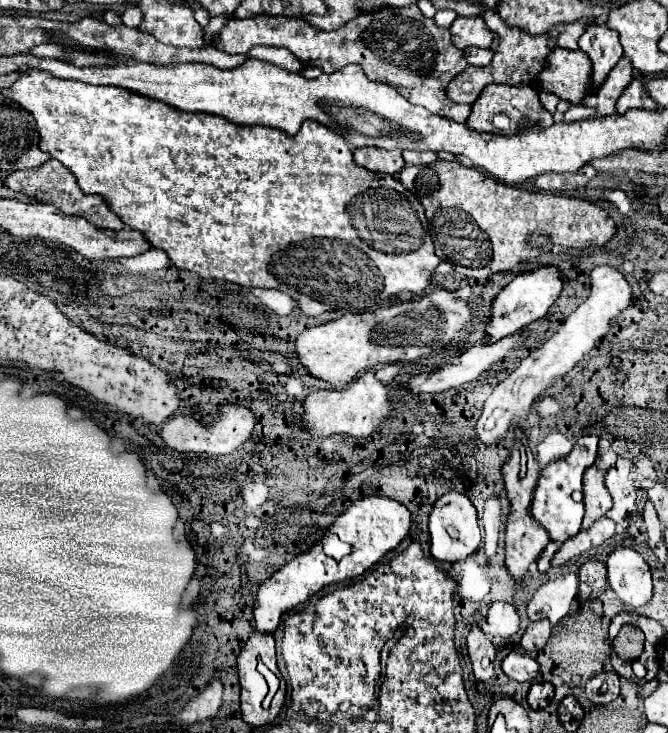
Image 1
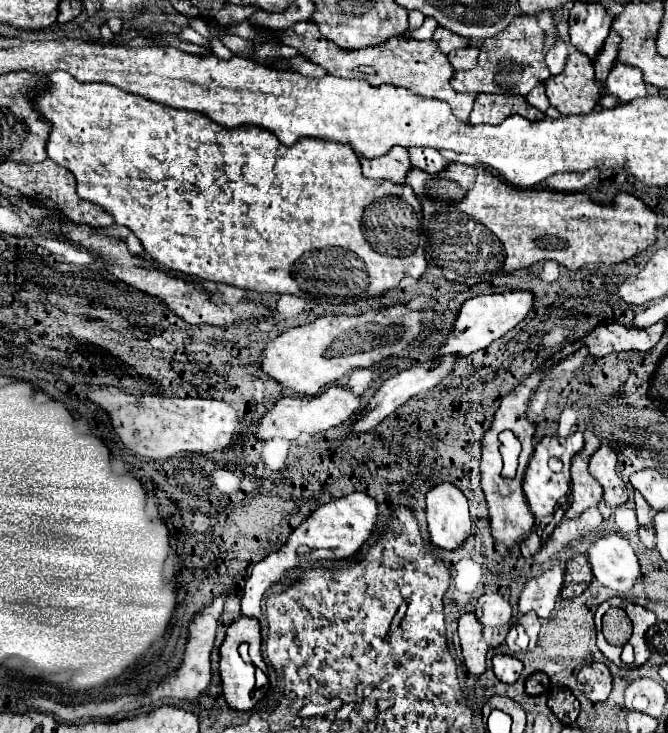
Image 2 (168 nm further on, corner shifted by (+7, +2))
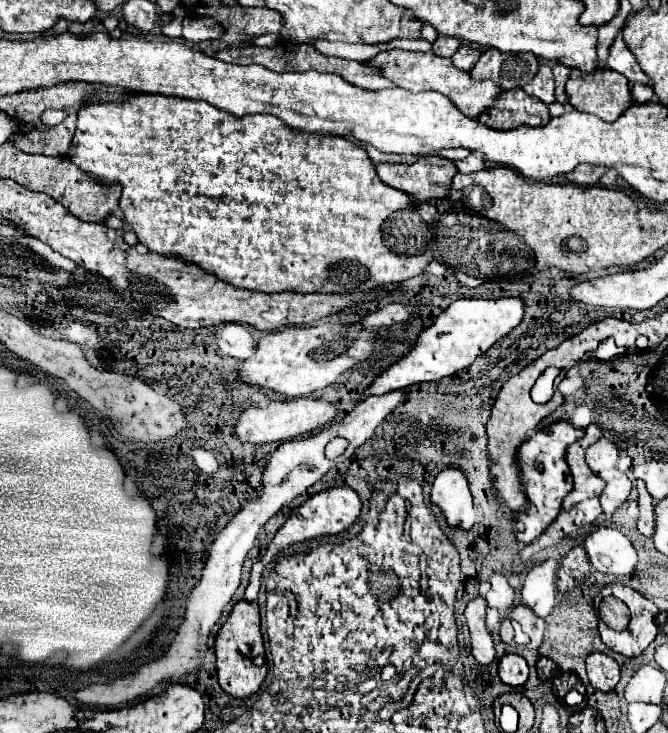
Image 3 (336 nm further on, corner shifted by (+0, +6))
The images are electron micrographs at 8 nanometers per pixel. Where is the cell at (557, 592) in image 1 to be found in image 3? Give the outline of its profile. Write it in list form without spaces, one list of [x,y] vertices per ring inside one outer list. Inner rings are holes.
[[[545,560],[543,564],[535,566],[525,578],[525,586],[521,590],[523,604],[527,604],[541,618],[549,616],[555,606],[557,570],[559,570],[557,560]]]

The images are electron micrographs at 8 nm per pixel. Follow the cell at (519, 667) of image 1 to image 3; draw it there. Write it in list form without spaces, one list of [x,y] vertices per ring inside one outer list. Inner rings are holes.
[[[505,654],[499,660],[499,678],[509,686],[521,686],[525,684],[529,676],[529,668],[523,656],[519,654]]]

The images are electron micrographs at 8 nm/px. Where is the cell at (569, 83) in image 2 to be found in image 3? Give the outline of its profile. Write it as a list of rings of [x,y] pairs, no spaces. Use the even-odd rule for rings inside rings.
[[[573,68],[565,84],[565,92],[575,110],[595,114],[607,122],[613,122],[631,104],[627,78],[609,68],[593,72]]]

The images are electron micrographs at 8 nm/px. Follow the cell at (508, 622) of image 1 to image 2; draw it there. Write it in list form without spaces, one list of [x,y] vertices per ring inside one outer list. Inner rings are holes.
[[[500,592],[484,594],[478,598],[476,616],[484,626],[504,626],[512,620],[512,606]]]

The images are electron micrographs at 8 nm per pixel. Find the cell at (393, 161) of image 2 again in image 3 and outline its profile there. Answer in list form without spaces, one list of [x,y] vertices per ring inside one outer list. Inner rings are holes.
[[[419,156],[413,164],[381,162],[375,164],[375,170],[385,184],[407,192],[415,202],[447,196],[451,178],[457,172],[453,162],[443,156]]]

